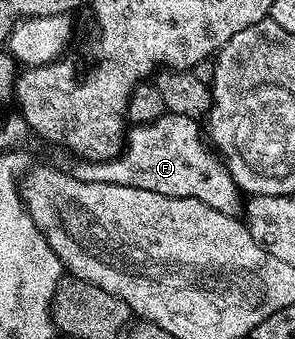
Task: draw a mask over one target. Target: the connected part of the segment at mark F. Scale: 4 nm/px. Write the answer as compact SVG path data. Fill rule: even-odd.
M169 113L161 115L151 123L131 126L122 152L114 159L93 163L75 158L73 162L72 173L82 183L128 185L132 189L148 189L168 197L198 199L204 205L232 216L237 216L244 207L243 192L234 183L225 159L204 138L203 128L197 119Z

